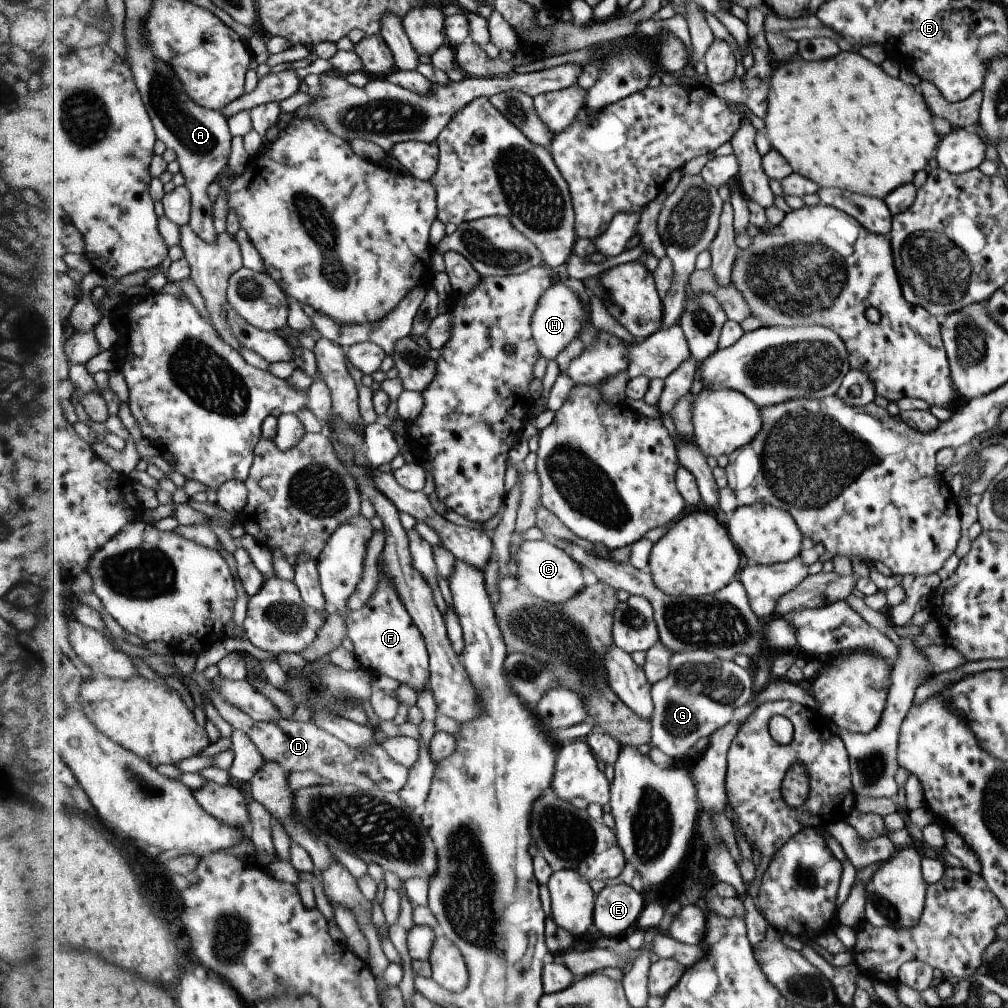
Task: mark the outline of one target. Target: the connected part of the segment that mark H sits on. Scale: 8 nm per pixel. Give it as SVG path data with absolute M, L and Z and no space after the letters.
M560 283L552 285L538 303L532 322L532 336L536 341L540 354L549 361L555 360L569 346L569 342L573 338L578 338L583 324L585 322L591 323L589 317L587 319L589 314L581 298L571 288Z

